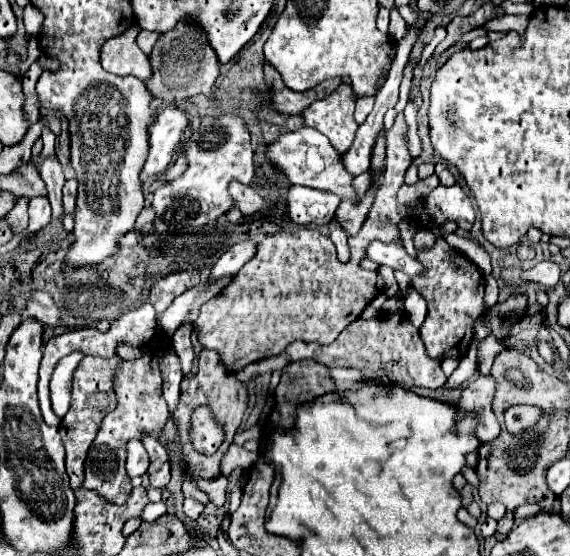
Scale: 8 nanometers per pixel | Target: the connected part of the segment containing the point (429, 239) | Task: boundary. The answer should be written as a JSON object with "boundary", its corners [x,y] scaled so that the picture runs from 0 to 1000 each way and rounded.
{"boundary":[[[746,410],[746,414],[735,414],[735,417],[728,417],[728,442],[732,446],[739,446],[739,442],[753,442],[753,439],[760,439],[760,432],[763,432],[767,424],[753,414],[753,410]]]}

